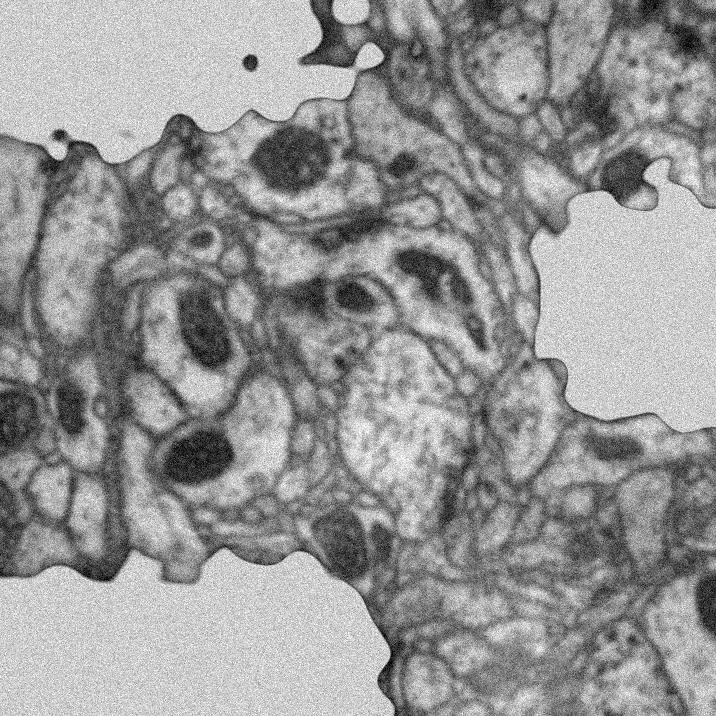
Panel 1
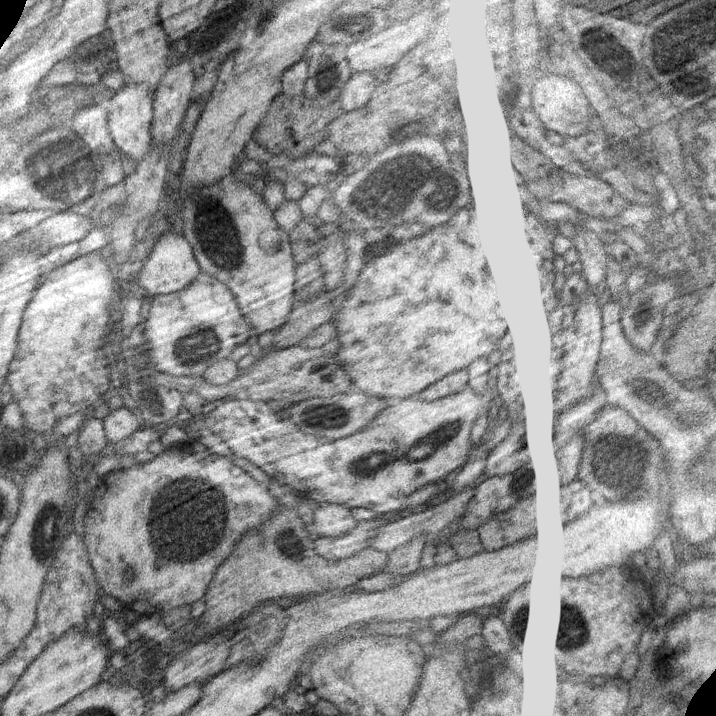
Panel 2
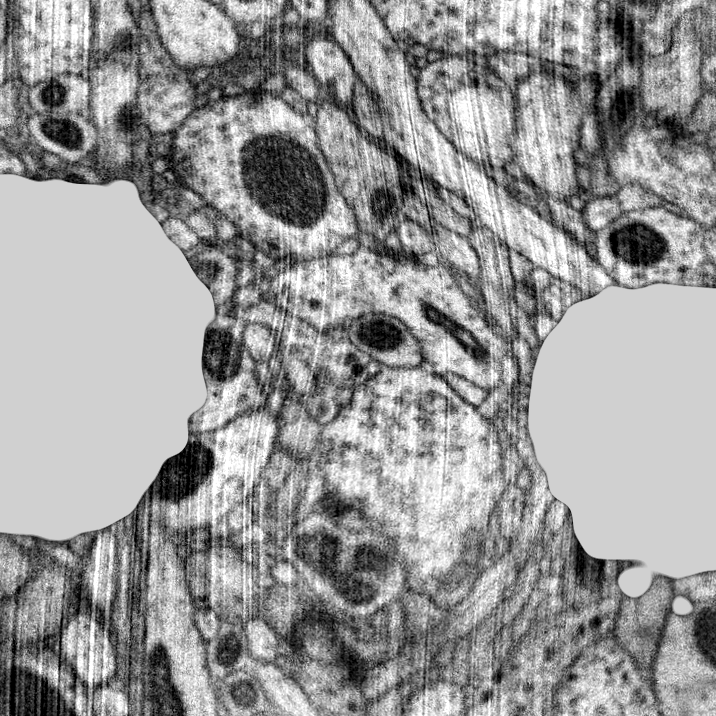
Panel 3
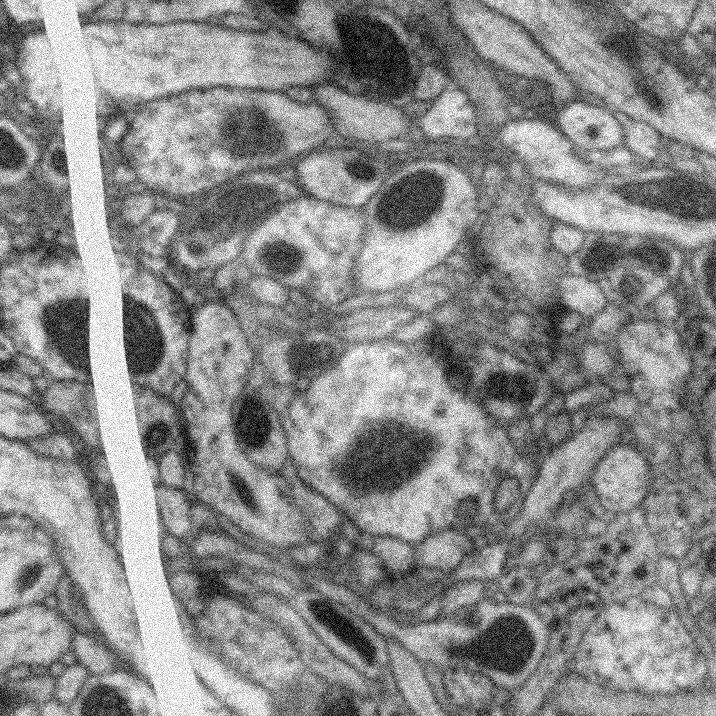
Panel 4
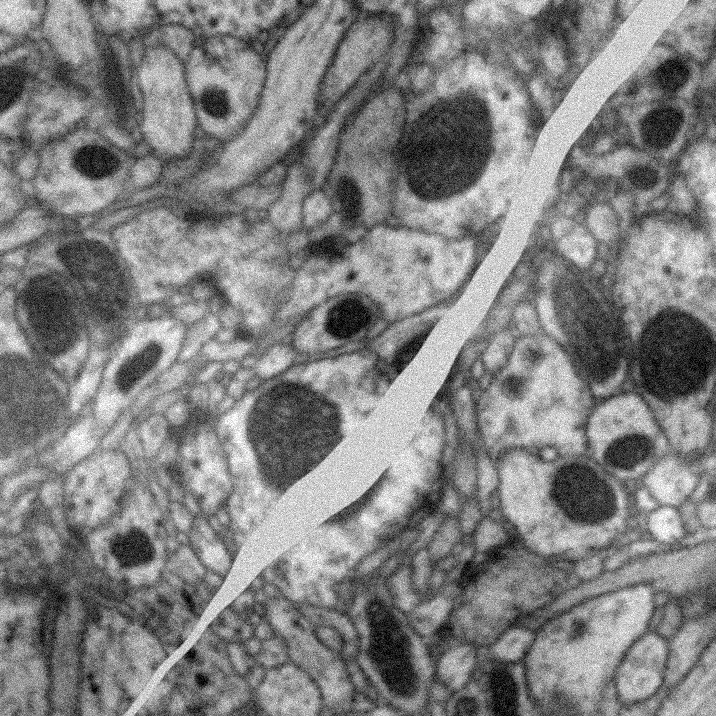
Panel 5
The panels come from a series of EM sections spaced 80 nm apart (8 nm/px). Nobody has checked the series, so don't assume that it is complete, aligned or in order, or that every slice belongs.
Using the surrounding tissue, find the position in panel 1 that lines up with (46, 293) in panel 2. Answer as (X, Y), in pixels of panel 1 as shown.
(40, 303)

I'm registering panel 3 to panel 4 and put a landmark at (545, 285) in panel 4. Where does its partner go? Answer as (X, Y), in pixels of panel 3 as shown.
(255, 609)

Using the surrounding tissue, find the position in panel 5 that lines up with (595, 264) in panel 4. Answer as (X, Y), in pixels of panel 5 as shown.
(490, 672)

